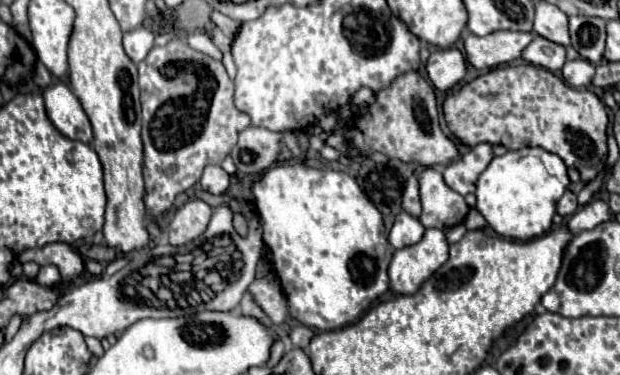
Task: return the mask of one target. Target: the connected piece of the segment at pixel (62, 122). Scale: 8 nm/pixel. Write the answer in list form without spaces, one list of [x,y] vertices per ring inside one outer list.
[[[55,83],[55,85],[45,87],[43,99],[45,99],[49,121],[55,125],[55,129],[63,137],[91,145],[93,141],[91,123],[79,99],[73,95],[73,91],[65,83]]]

